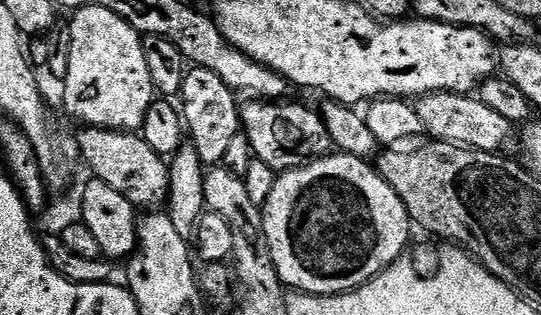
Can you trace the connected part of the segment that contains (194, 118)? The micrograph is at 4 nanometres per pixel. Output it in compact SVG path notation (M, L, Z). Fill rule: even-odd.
M192 67L183 77L182 100L181 115L189 133L189 143L197 150L203 165L222 165L225 150L229 150L233 138L241 132L241 108L238 103L235 105L236 93L225 86L225 82L217 78L217 74L204 68Z

